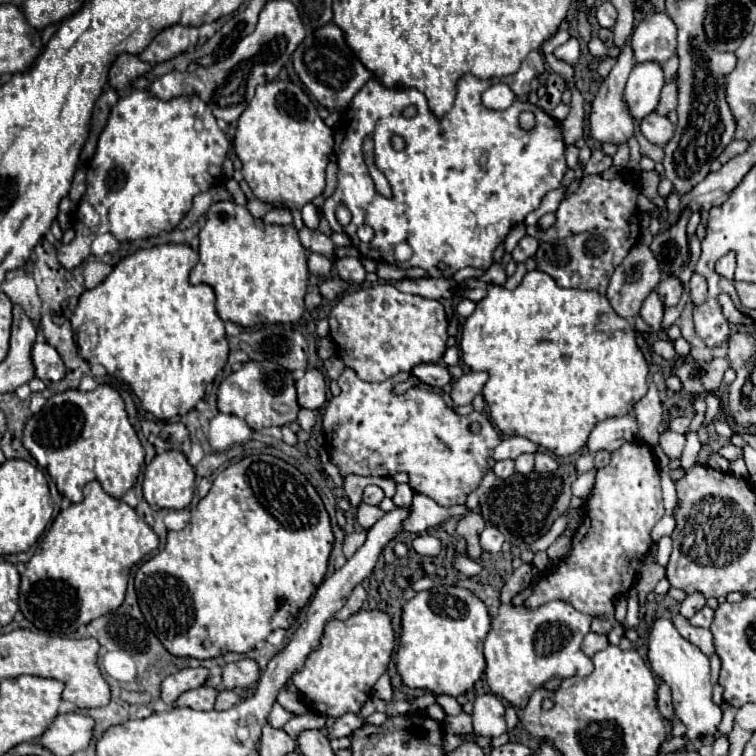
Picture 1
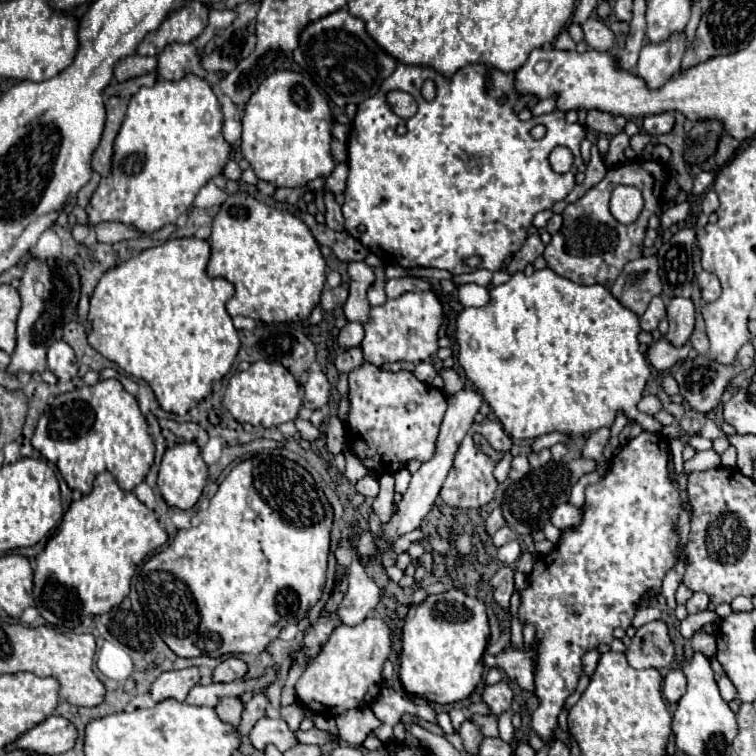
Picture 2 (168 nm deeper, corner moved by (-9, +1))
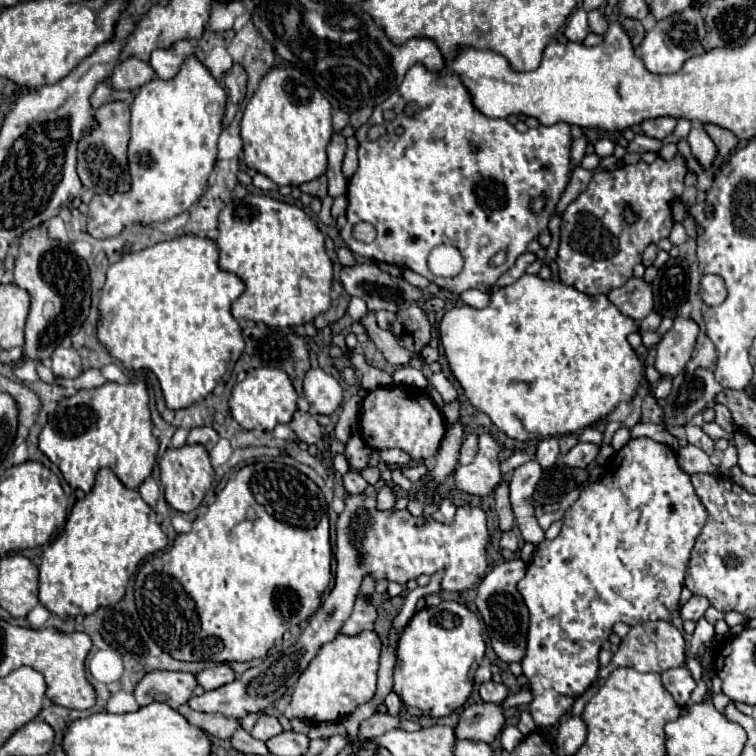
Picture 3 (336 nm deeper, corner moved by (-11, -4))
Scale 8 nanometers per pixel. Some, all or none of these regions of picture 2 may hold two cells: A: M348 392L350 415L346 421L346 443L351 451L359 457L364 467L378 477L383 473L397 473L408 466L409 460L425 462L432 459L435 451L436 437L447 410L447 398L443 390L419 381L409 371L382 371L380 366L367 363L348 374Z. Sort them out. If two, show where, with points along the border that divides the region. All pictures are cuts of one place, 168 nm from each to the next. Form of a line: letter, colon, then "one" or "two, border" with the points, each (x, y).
A: one

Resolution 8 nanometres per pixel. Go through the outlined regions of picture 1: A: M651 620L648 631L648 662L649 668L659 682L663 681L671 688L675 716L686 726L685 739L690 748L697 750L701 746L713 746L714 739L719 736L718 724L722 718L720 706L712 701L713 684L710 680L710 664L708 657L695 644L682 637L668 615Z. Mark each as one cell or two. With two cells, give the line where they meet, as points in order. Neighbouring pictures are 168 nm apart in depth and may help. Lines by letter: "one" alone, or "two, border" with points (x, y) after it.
A: one

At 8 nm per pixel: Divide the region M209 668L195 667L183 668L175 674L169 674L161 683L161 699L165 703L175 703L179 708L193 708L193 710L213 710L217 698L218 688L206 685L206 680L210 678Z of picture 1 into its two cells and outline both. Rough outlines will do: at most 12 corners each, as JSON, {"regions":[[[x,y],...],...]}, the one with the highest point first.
{"regions":[[[183,668],[161,683],[161,699],[176,703],[188,690],[206,685],[209,668]],[[199,686],[181,694],[179,708],[213,710],[218,688]]]}

